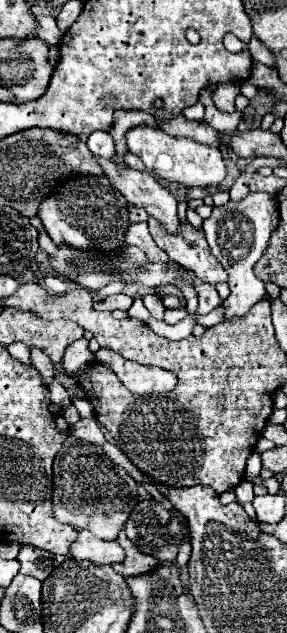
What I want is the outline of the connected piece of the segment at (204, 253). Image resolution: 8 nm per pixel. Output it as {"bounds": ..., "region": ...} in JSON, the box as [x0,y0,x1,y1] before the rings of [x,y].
{"bounds":[147,217,227,285],"region":[[[149,217],[147,223],[157,247],[163,249],[175,263],[185,269],[193,269],[205,283],[217,285],[227,281],[227,271],[217,259],[213,259],[201,229],[185,227],[185,235],[165,235],[165,229],[153,217]]]}

